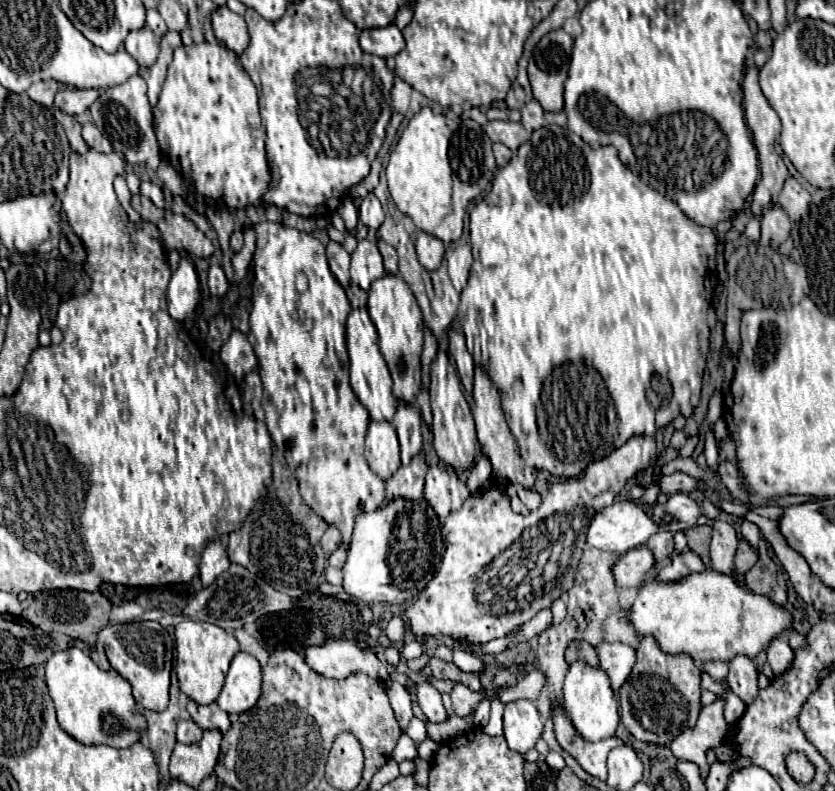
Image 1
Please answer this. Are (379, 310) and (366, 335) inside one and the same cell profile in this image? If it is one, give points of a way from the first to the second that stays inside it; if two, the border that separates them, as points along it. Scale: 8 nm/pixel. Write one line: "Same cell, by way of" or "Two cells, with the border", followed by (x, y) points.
Two cells, with the border (367, 307), (379, 336), (380, 352), (388, 365), (392, 377), (392, 394), (399, 403)

